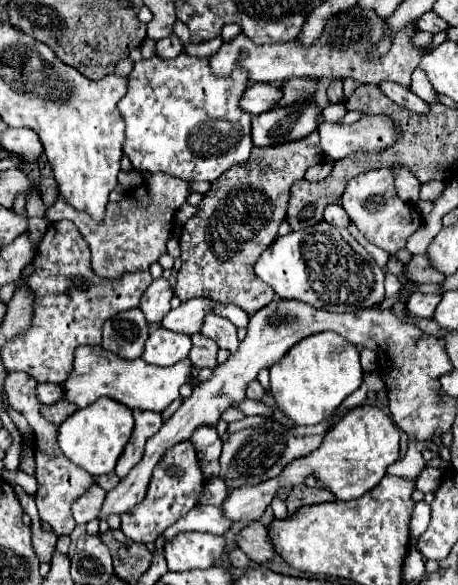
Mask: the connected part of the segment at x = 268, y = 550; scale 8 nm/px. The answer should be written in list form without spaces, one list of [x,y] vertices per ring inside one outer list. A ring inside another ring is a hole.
[[[252,522],[240,532],[238,548],[242,552],[246,552],[248,558],[254,562],[268,562],[276,554],[274,546],[268,538],[268,526],[264,526],[262,522]]]

